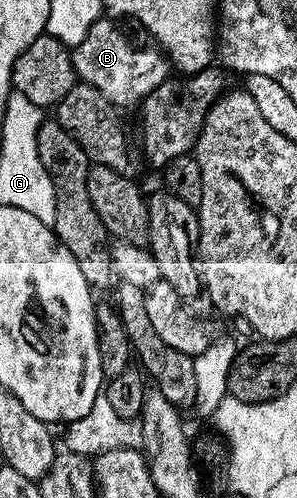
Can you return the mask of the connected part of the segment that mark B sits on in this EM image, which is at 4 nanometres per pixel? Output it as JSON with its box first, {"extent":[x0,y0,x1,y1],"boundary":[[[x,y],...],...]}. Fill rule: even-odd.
{"extent":[71,16,172,107],"boundary":[[[100,16],[89,28],[84,42],[71,49],[74,73],[83,85],[98,90],[108,101],[118,106],[135,107],[170,78],[172,65],[169,57],[155,47],[136,48],[115,24],[113,19]]]}

